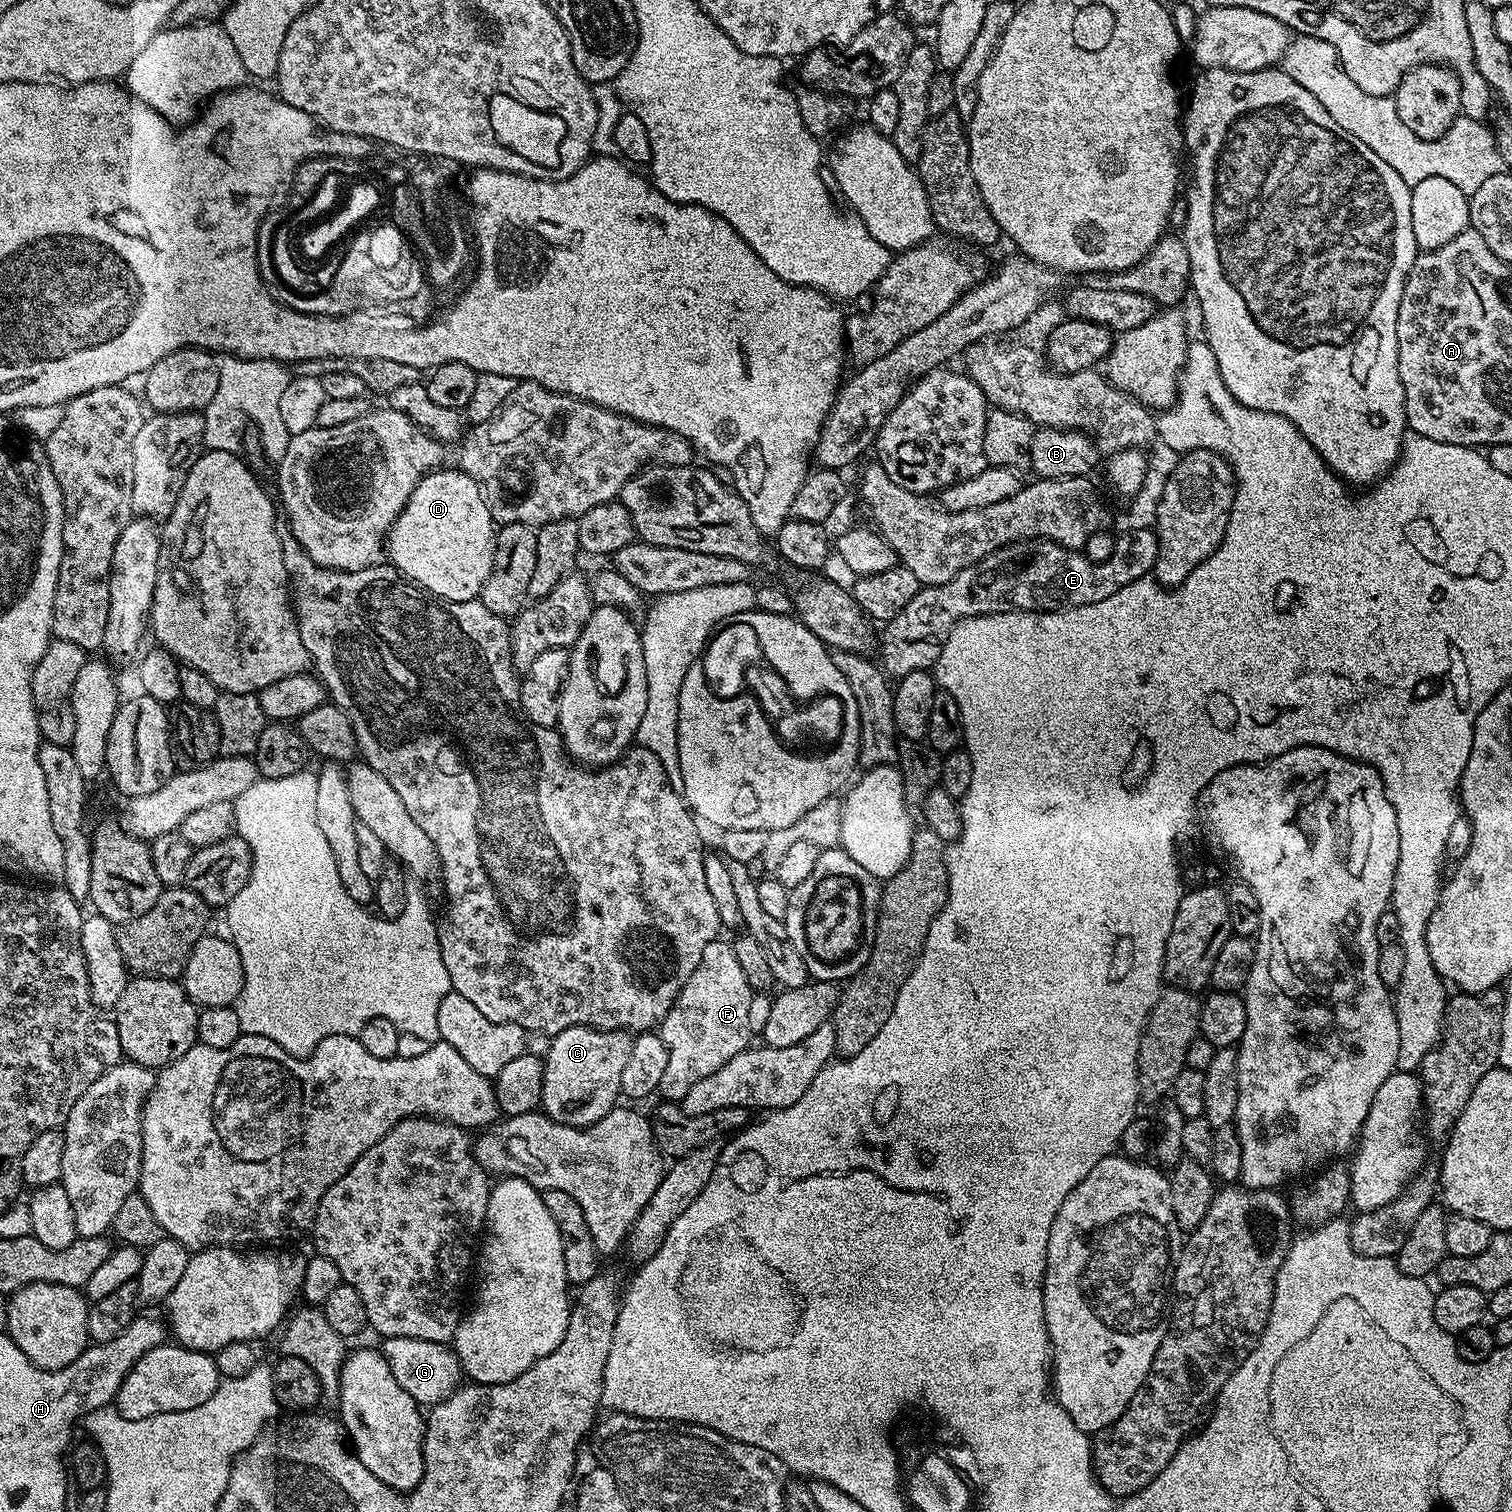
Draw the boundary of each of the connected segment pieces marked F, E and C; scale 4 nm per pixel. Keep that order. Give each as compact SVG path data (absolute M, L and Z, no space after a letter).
M717 938L702 950L702 962L690 974L686 986L678 994L674 1006L666 1014L666 1018L658 1026L658 1034L666 1042L670 1062L666 1062L666 1074L662 1074L659 1095L668 1102L683 1101L684 1095L702 1078L714 1074L714 1070L722 1070L734 1054L744 1051L750 1044L749 1005L754 990L746 982L746 974L742 974L742 966L738 966L738 958L734 958L731 943Z
M1152 528L1121 535L1116 541L1114 554L1110 554L1104 564L1090 562L1083 551L1064 548L1052 540L1018 540L1015 544L1007 544L1005 548L996 548L986 558L954 574L950 582L921 587L920 592L910 598L909 604L883 625L884 633L878 636L879 663L892 678L935 669L942 654L942 646L946 646L946 638L950 638L950 630L954 630L958 622L999 612L1064 612L1067 608L1102 602L1110 598L1110 594L1118 594L1122 586L1130 586L1130 582L1138 582L1143 576L1149 575L1155 569L1157 558L1158 538Z
M570 1026L550 1042L550 1054L542 1057L542 1098L540 1108L554 1122L589 1128L617 1107L622 1093L622 1069L630 1058L633 1033L623 1030L602 1032L598 1028Z

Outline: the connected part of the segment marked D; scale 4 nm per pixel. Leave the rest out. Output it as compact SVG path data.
M441 466L420 479L416 489L399 509L386 537L386 556L393 568L397 568L413 584L419 584L432 595L441 596L444 600L466 602L479 597L490 574L496 533L492 515L474 478L460 471L459 467Z

